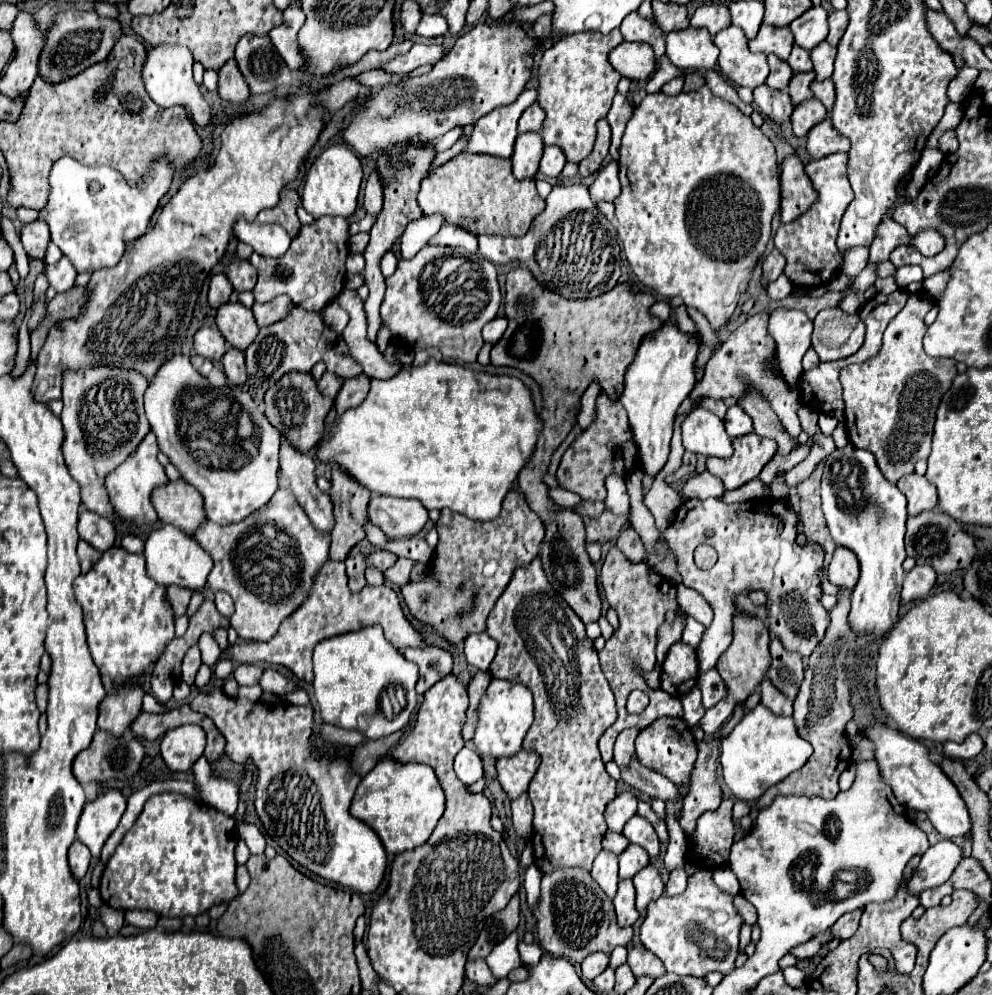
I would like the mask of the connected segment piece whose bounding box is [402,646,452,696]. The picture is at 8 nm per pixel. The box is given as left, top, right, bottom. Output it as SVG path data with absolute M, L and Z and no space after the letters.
M406 648L402 654L420 668L420 678L416 684L416 692L420 696L442 678L442 670L452 670L452 656L442 648Z

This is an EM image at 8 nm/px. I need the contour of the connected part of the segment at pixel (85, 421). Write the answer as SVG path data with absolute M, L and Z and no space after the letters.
M94 366L62 372L62 454L68 472L82 488L82 504L90 512L96 512L98 516L108 518L114 524L118 524L120 518L110 504L104 478L130 454L134 454L138 444L150 432L150 424L144 414L144 392L146 378L140 372L128 368Z

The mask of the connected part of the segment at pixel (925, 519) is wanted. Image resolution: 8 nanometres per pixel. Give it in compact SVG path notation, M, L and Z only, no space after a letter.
M942 510L922 512L906 522L906 554L916 560L916 564L930 564L936 572L952 572L956 568L970 566L976 554L974 538L962 530L962 526Z

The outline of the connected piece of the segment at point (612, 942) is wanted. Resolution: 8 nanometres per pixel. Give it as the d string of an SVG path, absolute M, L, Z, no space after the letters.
M556 868L542 876L540 900L534 906L536 942L552 954L570 962L582 962L592 952L610 954L616 946L626 946L634 932L620 928L614 920L614 904L584 868Z

